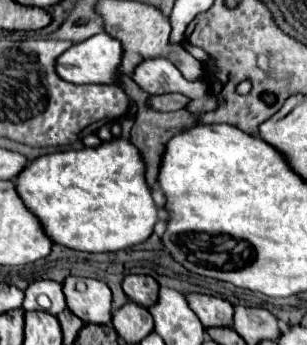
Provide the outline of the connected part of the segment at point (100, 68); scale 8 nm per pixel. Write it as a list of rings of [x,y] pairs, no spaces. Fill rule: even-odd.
[[[101,32],[79,44],[73,44],[73,48],[63,52],[57,58],[57,74],[65,82],[73,82],[73,84],[117,84],[119,86],[121,58],[123,58],[121,42],[109,36],[107,32]]]

